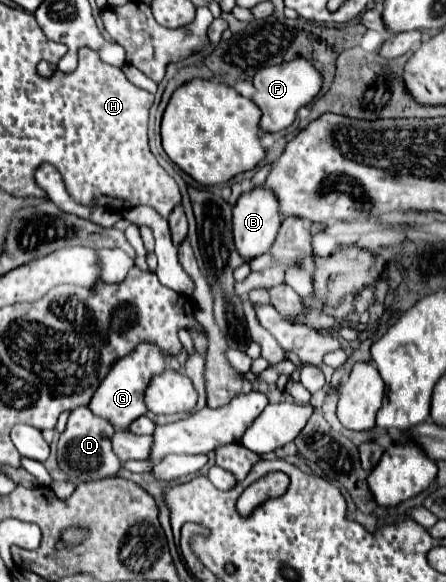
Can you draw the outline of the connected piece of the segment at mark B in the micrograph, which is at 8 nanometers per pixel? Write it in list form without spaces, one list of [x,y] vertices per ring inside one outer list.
[[[263,187],[243,193],[233,207],[233,241],[237,243],[237,253],[241,253],[241,257],[245,257],[247,263],[253,257],[259,257],[261,253],[267,253],[277,237],[279,225],[281,225],[281,215],[279,215],[277,197],[273,193],[265,191]]]

